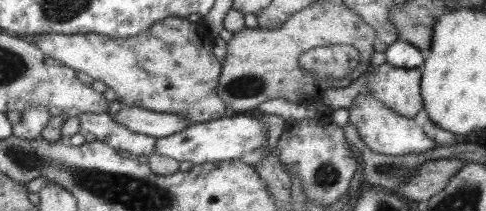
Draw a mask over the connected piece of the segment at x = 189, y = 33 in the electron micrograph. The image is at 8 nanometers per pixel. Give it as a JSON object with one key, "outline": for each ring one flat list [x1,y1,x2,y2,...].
{"outline":[[169,17,137,36,111,38,93,33,44,33,34,45,67,68,104,82,114,90,115,100,122,107,180,115,188,124,198,124,222,118,227,106,217,96,220,63,210,53,212,37,206,28,202,20,191,23,186,18]]}

